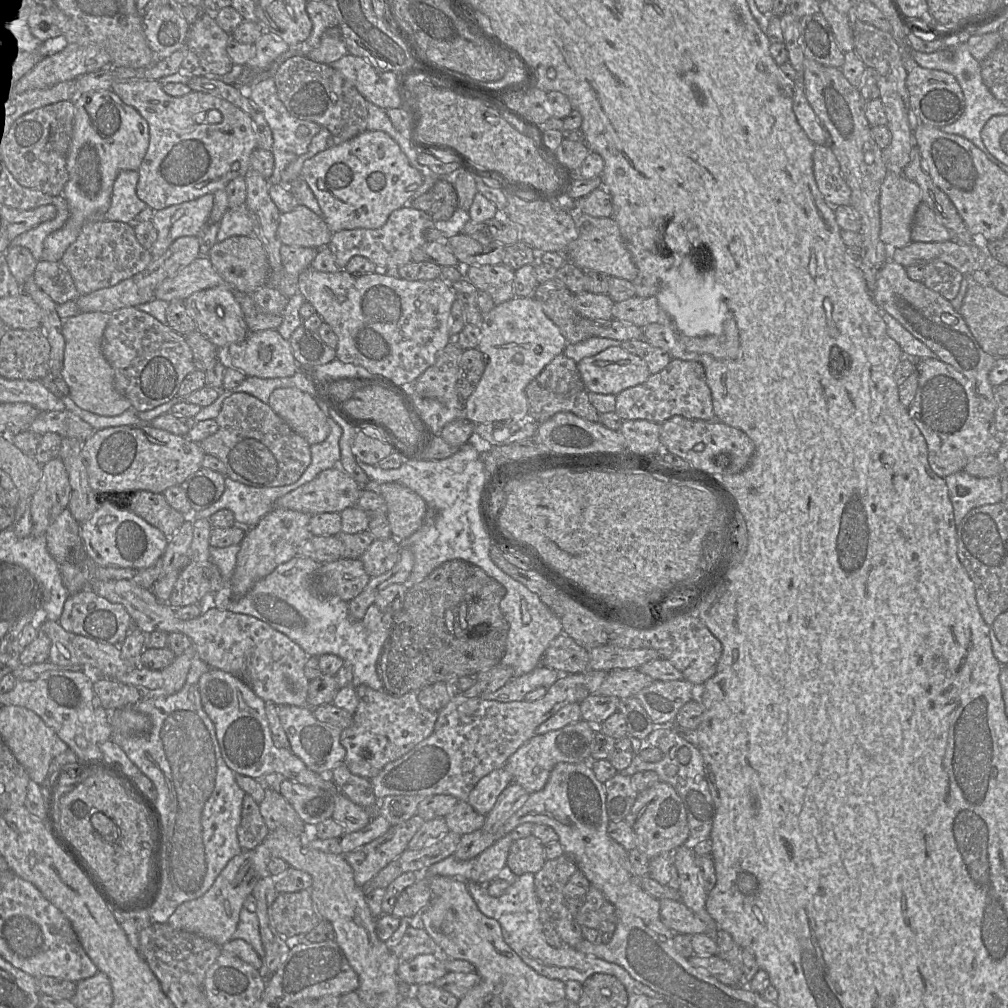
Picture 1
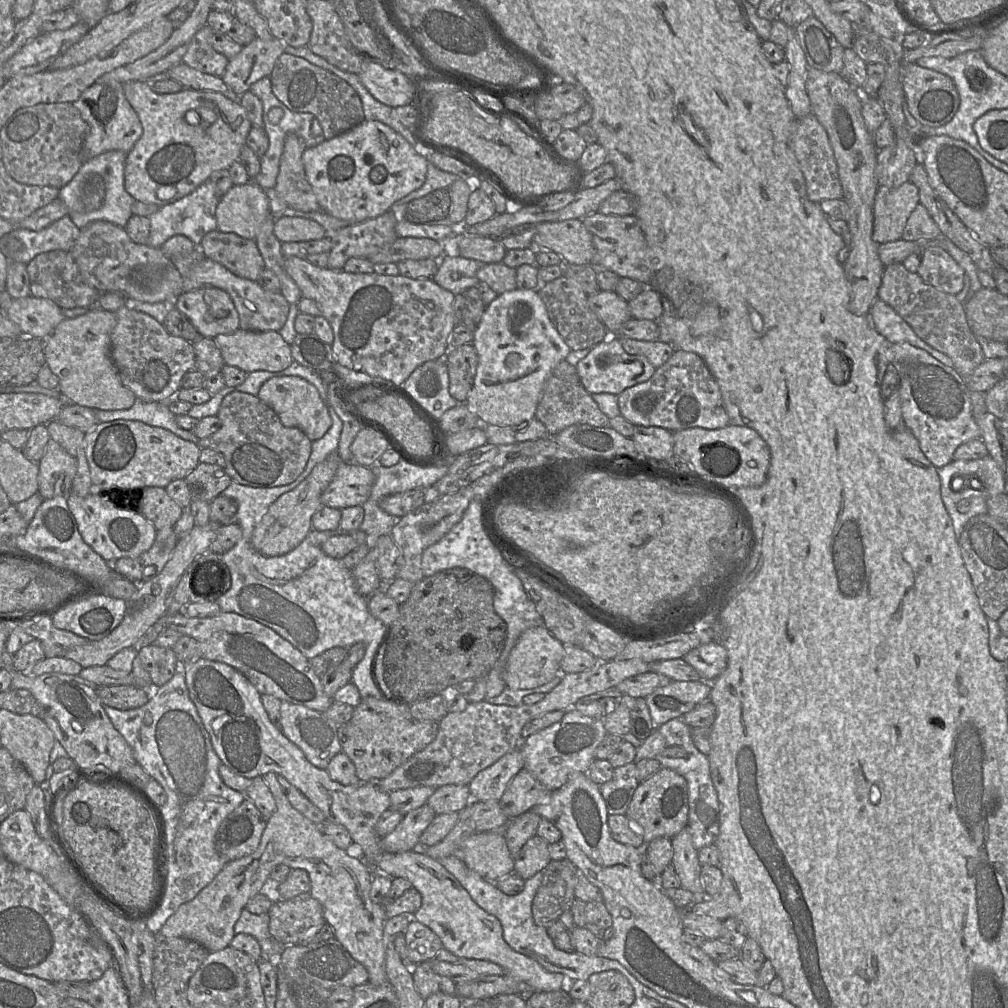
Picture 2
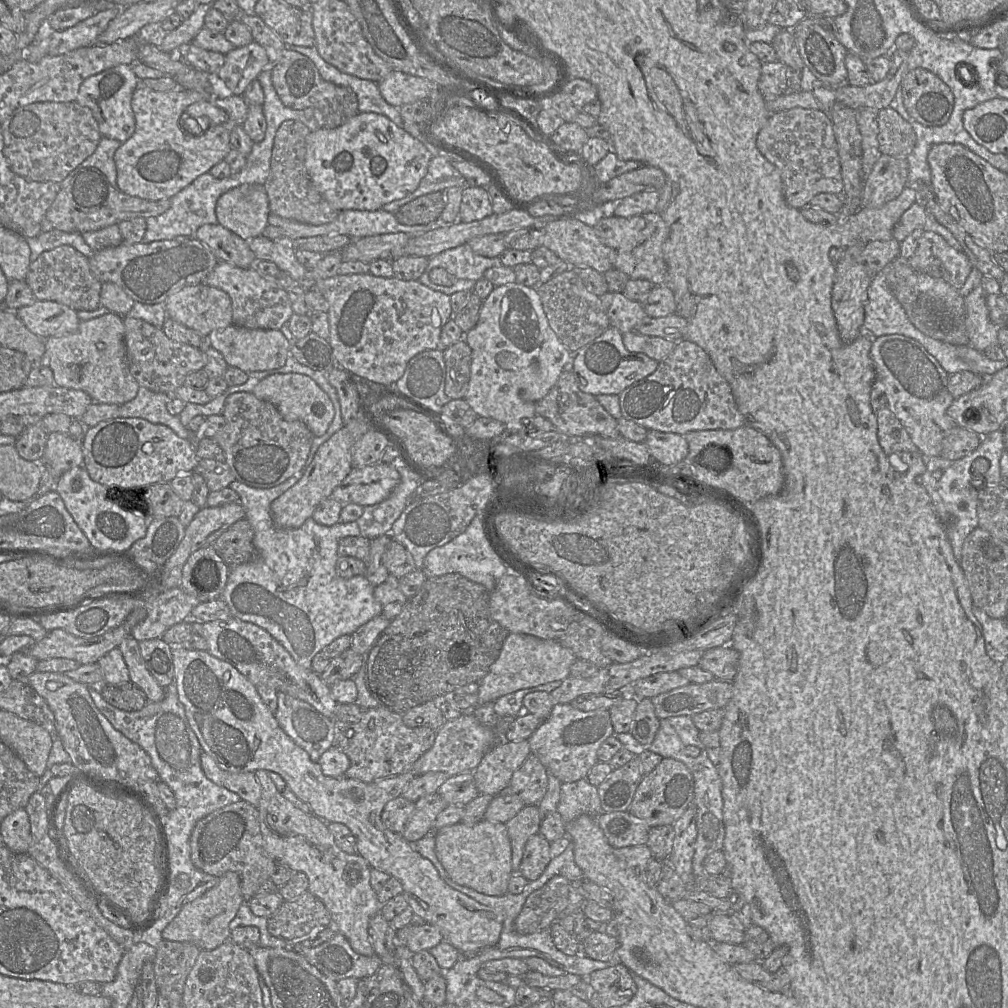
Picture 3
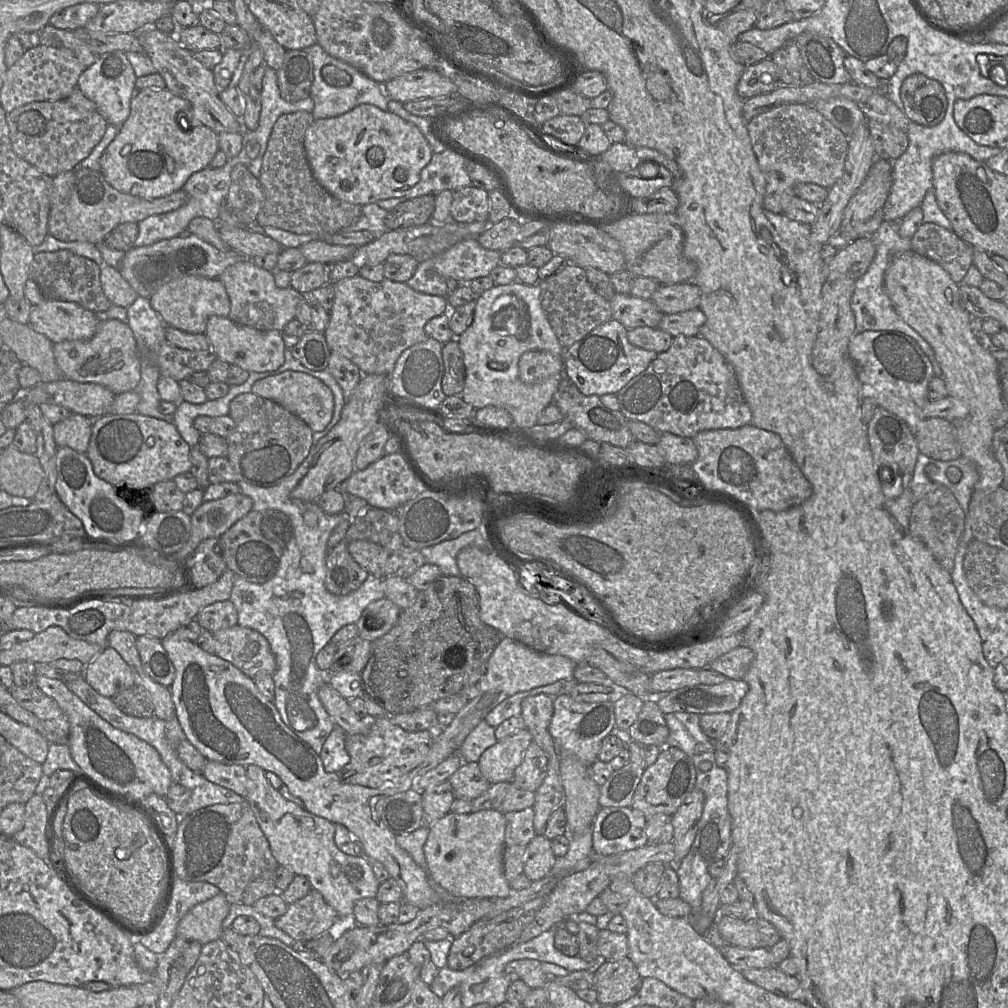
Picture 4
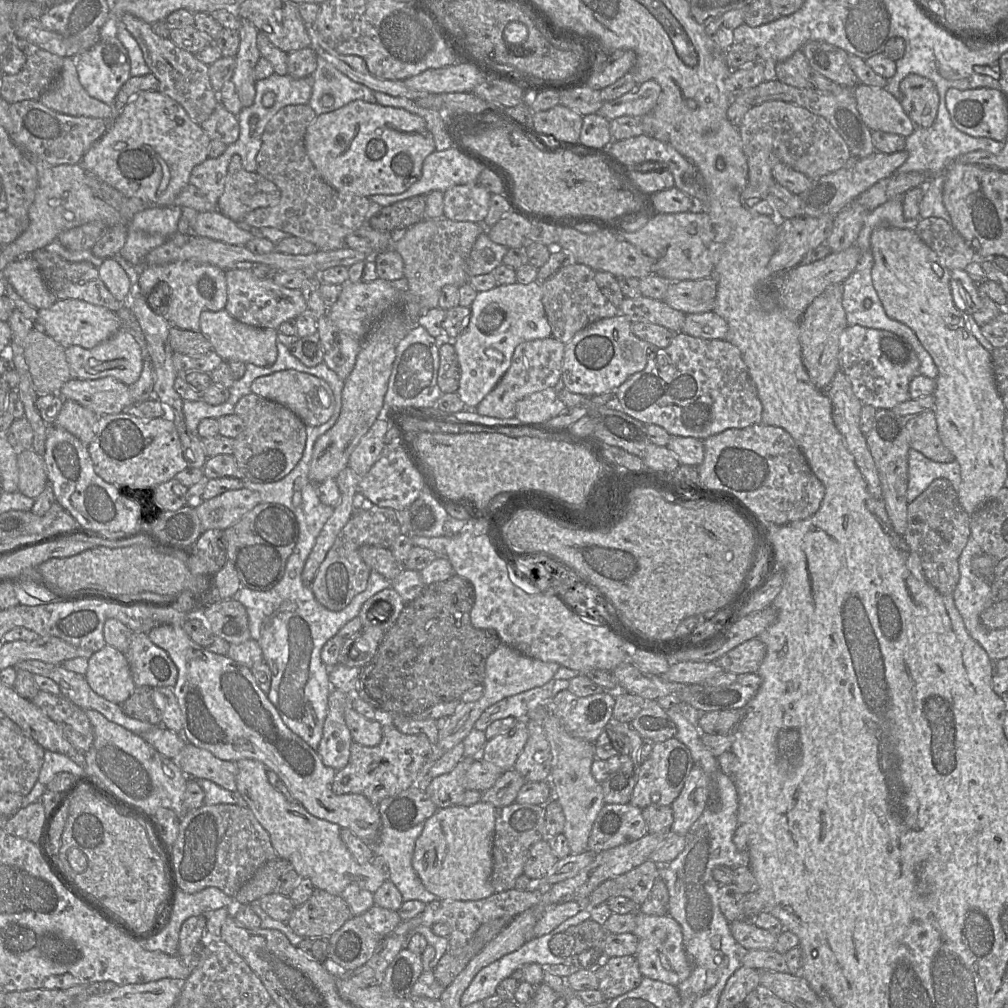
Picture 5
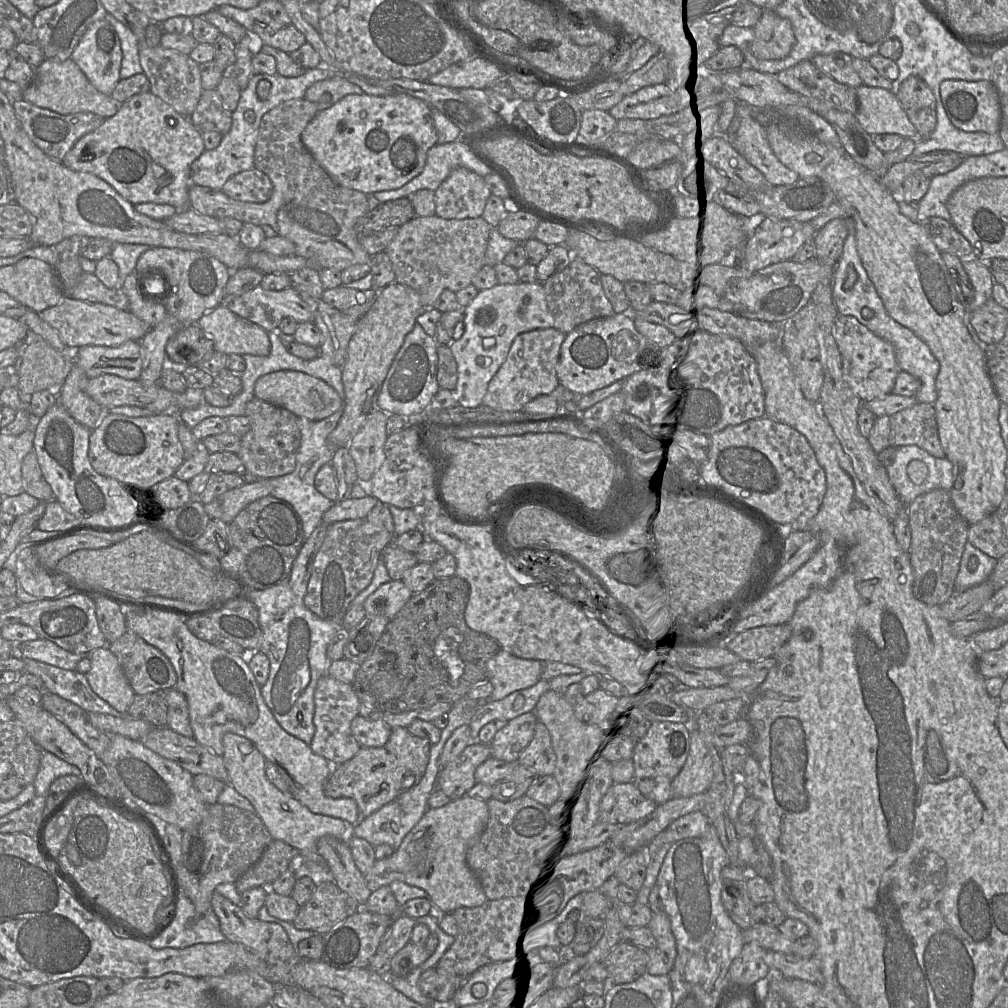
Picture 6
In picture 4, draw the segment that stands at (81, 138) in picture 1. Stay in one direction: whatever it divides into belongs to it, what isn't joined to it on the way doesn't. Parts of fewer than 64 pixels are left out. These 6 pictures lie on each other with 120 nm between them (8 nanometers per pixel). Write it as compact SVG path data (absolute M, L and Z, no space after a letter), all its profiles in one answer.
M112 51L98 56L97 60L83 71L78 79L82 94L96 104L98 111L108 124L120 127L128 118L130 103L136 92L137 76L125 52Z

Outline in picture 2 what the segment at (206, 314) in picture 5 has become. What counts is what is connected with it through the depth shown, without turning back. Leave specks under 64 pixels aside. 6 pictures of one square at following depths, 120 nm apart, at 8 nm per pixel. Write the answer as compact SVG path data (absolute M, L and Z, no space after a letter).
M238 329L231 334L220 334L214 338L226 365L235 366L251 373L255 371L280 372L294 361L291 345L287 344L278 331L252 332Z

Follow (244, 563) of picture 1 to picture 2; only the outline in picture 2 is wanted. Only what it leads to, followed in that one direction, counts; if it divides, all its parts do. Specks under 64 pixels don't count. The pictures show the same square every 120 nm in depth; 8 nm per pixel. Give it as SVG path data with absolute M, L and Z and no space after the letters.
M337 451L317 464L298 486L281 495L272 503L255 526L251 543L253 548L263 556L281 556L296 548L312 530L312 517L322 507L321 495L333 480L341 463Z

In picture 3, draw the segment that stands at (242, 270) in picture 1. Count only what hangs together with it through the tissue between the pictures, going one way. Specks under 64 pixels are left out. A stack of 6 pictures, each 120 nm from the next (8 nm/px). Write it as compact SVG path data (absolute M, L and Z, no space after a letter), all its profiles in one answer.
M219 223L201 225L194 238L206 244L220 262L243 269L254 267L257 262L249 242Z

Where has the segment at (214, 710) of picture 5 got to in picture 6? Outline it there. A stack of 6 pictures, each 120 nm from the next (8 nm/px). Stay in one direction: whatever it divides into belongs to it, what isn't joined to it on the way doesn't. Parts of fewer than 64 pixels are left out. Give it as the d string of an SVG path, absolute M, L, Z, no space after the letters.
M123 607L127 631L140 636L145 642L159 649L171 662L177 675L175 688L183 693L189 706L190 725L193 737L203 746L218 756L223 756L223 736L235 733L251 740L261 754L277 765L281 775L290 788L290 794L312 813L339 818L356 825L361 817L357 803L351 798L330 798L324 794L323 786L334 767L325 758L315 754L309 745L286 732L275 719L261 694L261 686L257 683L247 661L239 655L232 654L207 641L197 638L186 625L186 618L173 613L158 610L138 610Z

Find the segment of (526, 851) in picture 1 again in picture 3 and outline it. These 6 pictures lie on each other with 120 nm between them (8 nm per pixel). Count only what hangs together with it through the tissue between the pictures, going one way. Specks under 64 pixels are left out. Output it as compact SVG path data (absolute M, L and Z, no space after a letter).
M539 832L526 842L519 873L529 882L537 880L553 859L550 844Z

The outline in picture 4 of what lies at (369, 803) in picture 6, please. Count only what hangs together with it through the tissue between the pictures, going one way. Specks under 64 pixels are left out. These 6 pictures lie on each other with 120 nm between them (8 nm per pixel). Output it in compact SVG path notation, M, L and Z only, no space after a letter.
M389 716L371 719L370 730L367 734L346 735L345 748L350 755L350 761L337 774L347 784L382 788L398 781L420 765L429 754L433 743L433 738L426 730L405 731L393 724Z

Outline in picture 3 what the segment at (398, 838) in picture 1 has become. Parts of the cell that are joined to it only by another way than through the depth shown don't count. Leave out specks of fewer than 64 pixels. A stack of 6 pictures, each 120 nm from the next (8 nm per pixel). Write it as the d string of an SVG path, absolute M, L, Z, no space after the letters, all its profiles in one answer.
M438 792L419 798L401 835L407 842L414 842L432 833L437 816L447 806Z

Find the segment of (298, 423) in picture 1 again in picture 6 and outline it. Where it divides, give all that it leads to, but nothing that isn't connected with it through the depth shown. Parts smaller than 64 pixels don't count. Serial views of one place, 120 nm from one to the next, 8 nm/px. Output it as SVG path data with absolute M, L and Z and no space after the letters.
M280 370L260 377L254 385L256 398L285 408L297 417L319 421L335 413L342 404L336 390L320 378L300 371Z

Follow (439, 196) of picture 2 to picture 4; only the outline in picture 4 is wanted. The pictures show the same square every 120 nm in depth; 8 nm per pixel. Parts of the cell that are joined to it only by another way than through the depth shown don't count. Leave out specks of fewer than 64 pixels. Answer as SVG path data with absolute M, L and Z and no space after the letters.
M435 194L407 200L387 212L385 225L390 231L426 225L432 222L435 200Z

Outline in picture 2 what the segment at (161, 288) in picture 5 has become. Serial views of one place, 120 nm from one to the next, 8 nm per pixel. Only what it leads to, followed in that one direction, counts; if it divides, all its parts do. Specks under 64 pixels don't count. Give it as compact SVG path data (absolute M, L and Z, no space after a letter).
M200 288L181 293L173 305L193 324L200 335L214 339L220 334L231 334L240 329L239 315L231 296L220 288Z

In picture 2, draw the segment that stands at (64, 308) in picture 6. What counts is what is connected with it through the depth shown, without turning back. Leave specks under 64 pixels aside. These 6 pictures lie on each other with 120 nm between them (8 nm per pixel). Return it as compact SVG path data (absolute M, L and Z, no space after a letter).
M29 295L13 299L9 308L3 311L25 336L45 340L66 317L54 302Z

